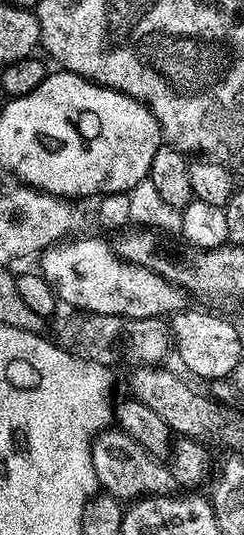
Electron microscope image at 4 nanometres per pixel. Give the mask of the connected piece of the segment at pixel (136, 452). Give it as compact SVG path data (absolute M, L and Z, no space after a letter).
M120 428L102 430L93 439L91 460L95 468L97 485L104 493L122 500L136 500L147 494L172 494L178 489L175 476L158 455L147 452L139 440L127 436Z

